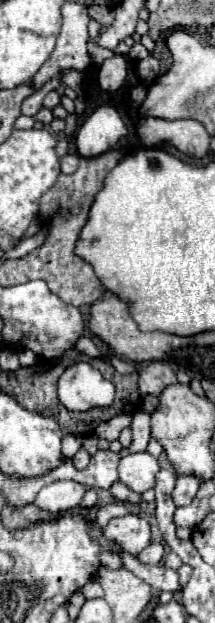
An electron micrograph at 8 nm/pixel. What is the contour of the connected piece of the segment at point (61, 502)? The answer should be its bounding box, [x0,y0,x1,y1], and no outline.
[34,480,86,512]

